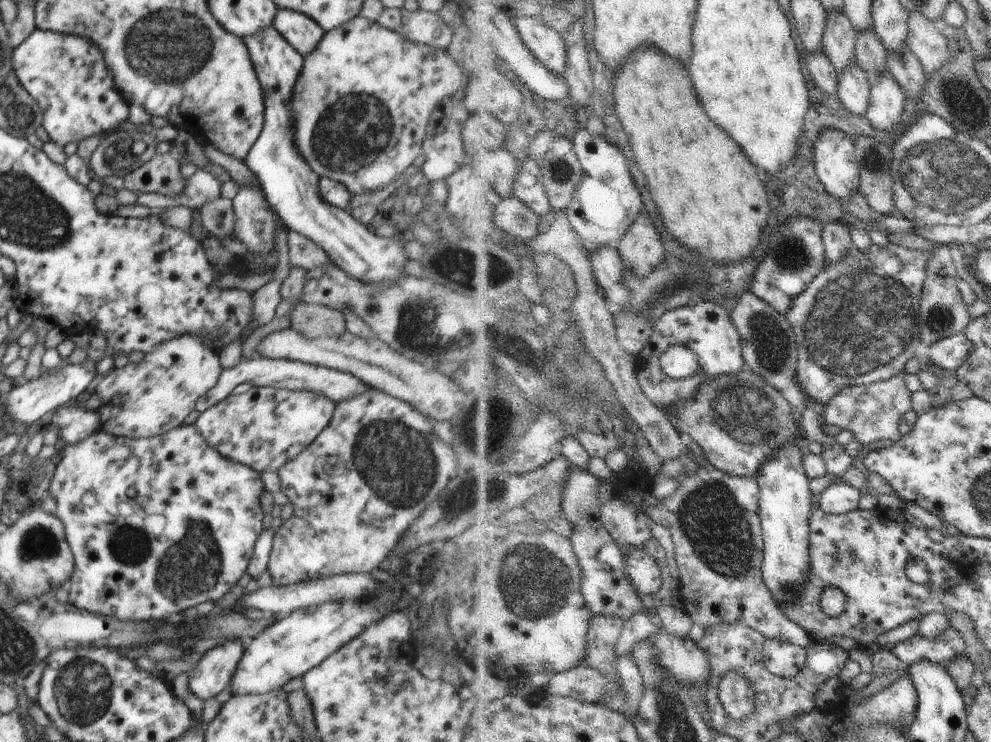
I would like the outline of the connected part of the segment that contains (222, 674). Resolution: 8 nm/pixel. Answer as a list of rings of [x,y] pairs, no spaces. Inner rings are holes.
[[[225,639],[222,645],[215,646],[213,649],[205,652],[189,673],[191,691],[196,693],[204,701],[215,698],[231,682],[231,678],[242,658],[244,649],[245,646],[240,639]]]

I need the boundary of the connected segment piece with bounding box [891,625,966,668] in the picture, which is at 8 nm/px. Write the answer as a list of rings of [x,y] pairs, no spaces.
[[[951,625],[941,635],[932,637],[922,636],[919,632],[891,648],[905,664],[913,665],[922,659],[941,664],[948,668],[952,659],[957,659],[965,653],[964,639]]]

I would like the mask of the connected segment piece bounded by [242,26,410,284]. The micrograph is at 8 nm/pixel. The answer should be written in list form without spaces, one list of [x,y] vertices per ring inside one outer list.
[[[272,26],[263,28],[263,31],[248,35],[242,40],[248,49],[259,83],[262,86],[265,104],[265,121],[263,122],[262,132],[258,140],[252,145],[244,161],[259,180],[267,203],[273,207],[275,214],[281,219],[288,231],[297,232],[320,245],[320,248],[326,251],[331,262],[347,272],[353,279],[370,284],[395,283],[396,279],[404,275],[403,265],[410,260],[404,255],[403,245],[405,243],[395,240],[394,237],[381,238],[376,236],[366,226],[359,224],[352,217],[349,210],[342,210],[328,204],[321,197],[319,191],[319,176],[308,166],[299,150],[296,150],[293,113],[289,108],[289,102],[296,79],[299,78],[300,71],[303,68],[302,54]]]

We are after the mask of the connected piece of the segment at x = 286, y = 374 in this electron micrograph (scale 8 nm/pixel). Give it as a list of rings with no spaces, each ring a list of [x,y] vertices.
[[[254,355],[251,360],[241,360],[240,363],[228,370],[223,370],[214,388],[211,388],[204,396],[201,396],[195,404],[198,412],[207,411],[216,406],[221,400],[231,394],[232,390],[244,382],[252,382],[254,387],[274,387],[291,391],[310,391],[329,398],[335,406],[342,401],[357,397],[364,393],[369,385],[363,383],[353,374],[323,366],[291,361],[290,359],[269,359]]]

